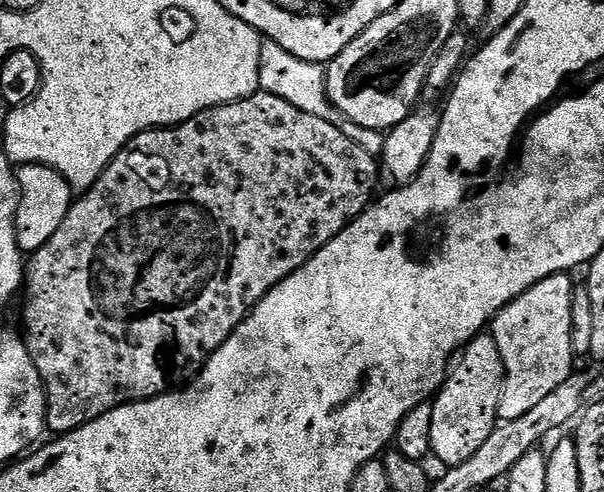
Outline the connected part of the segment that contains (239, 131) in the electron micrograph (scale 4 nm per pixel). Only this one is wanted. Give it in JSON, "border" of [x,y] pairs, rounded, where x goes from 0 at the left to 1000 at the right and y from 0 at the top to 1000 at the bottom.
{"border":[[[430,183],[384,211],[361,211],[333,224],[305,252],[230,270],[212,289],[210,299],[200,303],[190,325],[161,360],[157,374],[119,413],[114,435],[108,435],[108,451],[94,459],[94,476],[88,476],[68,508],[50,514],[41,537],[41,697],[55,728],[55,744],[61,744],[61,760],[68,760],[71,787],[78,791],[78,868],[86,880],[119,878],[154,858],[154,850],[167,850],[167,841],[180,841],[180,833],[194,825],[270,805],[328,764],[343,730],[387,679],[392,661],[435,612],[439,598],[478,565],[478,557],[498,549],[498,541],[505,541],[505,533],[512,533],[531,500],[609,429],[623,396],[621,372],[626,376],[631,366],[629,327],[623,319],[619,325],[558,254],[495,224],[492,215],[472,207],[472,199],[459,199]]]}

